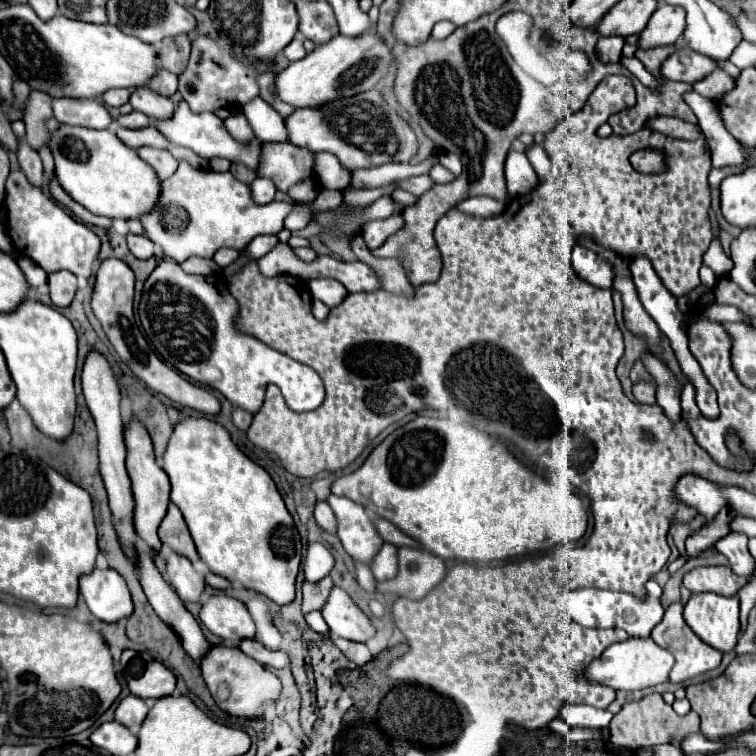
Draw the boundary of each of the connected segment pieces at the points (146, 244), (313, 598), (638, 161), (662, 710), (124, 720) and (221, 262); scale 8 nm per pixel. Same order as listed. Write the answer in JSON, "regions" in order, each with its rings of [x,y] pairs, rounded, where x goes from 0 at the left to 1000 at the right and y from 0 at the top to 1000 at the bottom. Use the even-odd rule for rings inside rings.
{"regions":[[[[171,308],[168,311],[168,324],[171,324],[171,332],[181,340],[181,343],[197,343],[202,340],[202,319],[197,319],[192,311],[176,311]]],[[[427,763],[427,766],[419,769],[419,771],[403,769],[403,771],[401,771],[401,811],[425,806],[425,803],[430,800],[433,790],[435,790],[438,776],[440,776],[438,763]]],[[[845,197],[835,205],[835,218],[845,229],[877,229],[882,224],[882,208],[874,197]]],[[[861,917],[861,919],[851,922],[848,927],[837,927],[837,930],[824,933],[824,938],[821,938],[816,946],[812,946],[806,963],[808,971],[806,979],[816,988],[861,988],[870,984],[889,983],[889,979],[893,980],[893,983],[899,984],[901,980],[909,975],[909,970],[925,970],[925,946],[922,946],[919,940],[911,940],[909,946],[903,946],[903,948],[901,948],[901,946],[896,946],[896,943],[890,940],[890,935],[888,935],[888,933],[882,933],[882,930],[877,927],[874,917]]],[[[168,919],[165,925],[157,927],[155,938],[152,938],[152,954],[157,954],[165,962],[176,962],[176,959],[187,959],[189,951],[194,948],[194,933],[187,922],[179,919]]],[[[292,328],[287,335],[284,335],[284,348],[290,351],[290,353],[300,353],[306,348],[310,347],[316,340],[316,333],[310,329],[303,328]]]]}

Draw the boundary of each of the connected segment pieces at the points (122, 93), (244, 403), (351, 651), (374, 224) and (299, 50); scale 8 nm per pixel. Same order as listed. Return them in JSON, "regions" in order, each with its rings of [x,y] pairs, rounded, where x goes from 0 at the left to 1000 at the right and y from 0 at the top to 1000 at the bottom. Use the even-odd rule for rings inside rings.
{"regions":[[[[144,118],[136,123],[136,136],[144,142],[160,142],[163,136],[171,134],[173,120],[171,118]]],[[[231,345],[208,351],[192,372],[184,403],[189,435],[205,464],[255,504],[292,517],[308,536],[337,549],[348,536],[351,512],[364,507],[388,544],[419,541],[430,528],[425,499],[411,485],[345,456],[340,448],[313,443],[308,438],[308,417],[313,417],[313,398],[300,388],[300,374],[292,364],[247,364]],[[266,483],[287,485],[295,501],[274,504],[266,496]]],[[[451,843],[440,845],[440,851],[443,851],[451,861],[454,861],[454,866],[456,866],[459,872],[464,872],[467,877],[472,877],[475,882],[478,882],[478,880],[483,880],[485,874],[491,874],[491,872],[493,872],[493,866],[488,864],[488,858],[485,858],[485,853],[483,853],[483,851],[459,848],[459,845],[451,845]]],[[[517,284],[512,290],[501,290],[501,292],[488,292],[480,300],[480,316],[488,329],[499,329],[509,321],[509,316],[515,311],[525,308],[530,300],[533,300],[533,290],[525,284]]],[[[388,52],[388,54],[377,62],[374,70],[377,70],[377,75],[380,75],[382,81],[396,81],[396,78],[401,78],[401,75],[406,73],[406,67],[403,67],[398,52]]]]}

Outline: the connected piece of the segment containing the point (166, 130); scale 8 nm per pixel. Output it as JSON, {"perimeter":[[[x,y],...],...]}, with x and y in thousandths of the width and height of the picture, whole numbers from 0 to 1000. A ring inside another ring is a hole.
{"perimeter":[[[237,134],[231,139],[231,147],[229,147],[229,155],[226,157],[218,157],[218,160],[202,160],[202,165],[224,184],[224,189],[229,192],[239,192],[239,194],[247,194],[253,200],[258,200],[263,208],[269,210],[279,210],[279,208],[298,208],[308,216],[319,216],[329,224],[340,224],[340,216],[343,216],[343,197],[345,192],[340,187],[329,189],[329,192],[319,192],[313,189],[298,171],[295,165],[295,157],[290,157],[284,149],[255,149],[250,144],[250,139],[245,134]]]}

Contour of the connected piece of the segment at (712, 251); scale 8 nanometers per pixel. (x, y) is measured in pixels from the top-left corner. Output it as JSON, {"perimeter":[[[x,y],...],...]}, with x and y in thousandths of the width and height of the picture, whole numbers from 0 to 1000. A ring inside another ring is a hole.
{"perimeter":[[[952,319],[940,320],[935,335],[933,335],[930,348],[933,348],[935,353],[940,353],[940,356],[948,361],[948,366],[962,366],[964,358],[967,358],[967,353],[970,353],[967,340],[959,337]]]}

